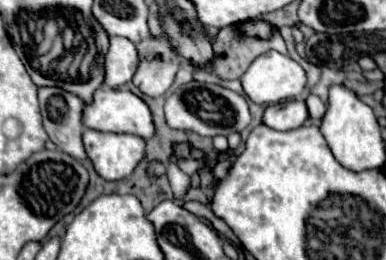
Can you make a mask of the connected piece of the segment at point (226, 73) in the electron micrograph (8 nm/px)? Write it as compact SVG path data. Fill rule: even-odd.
M228 25L214 37L214 47L216 53L224 53L224 57L216 59L210 65L210 71L222 79L238 79L248 69L252 59L270 49L286 53L286 43L278 27L272 27L272 35L268 39L260 39L240 33L238 25Z

